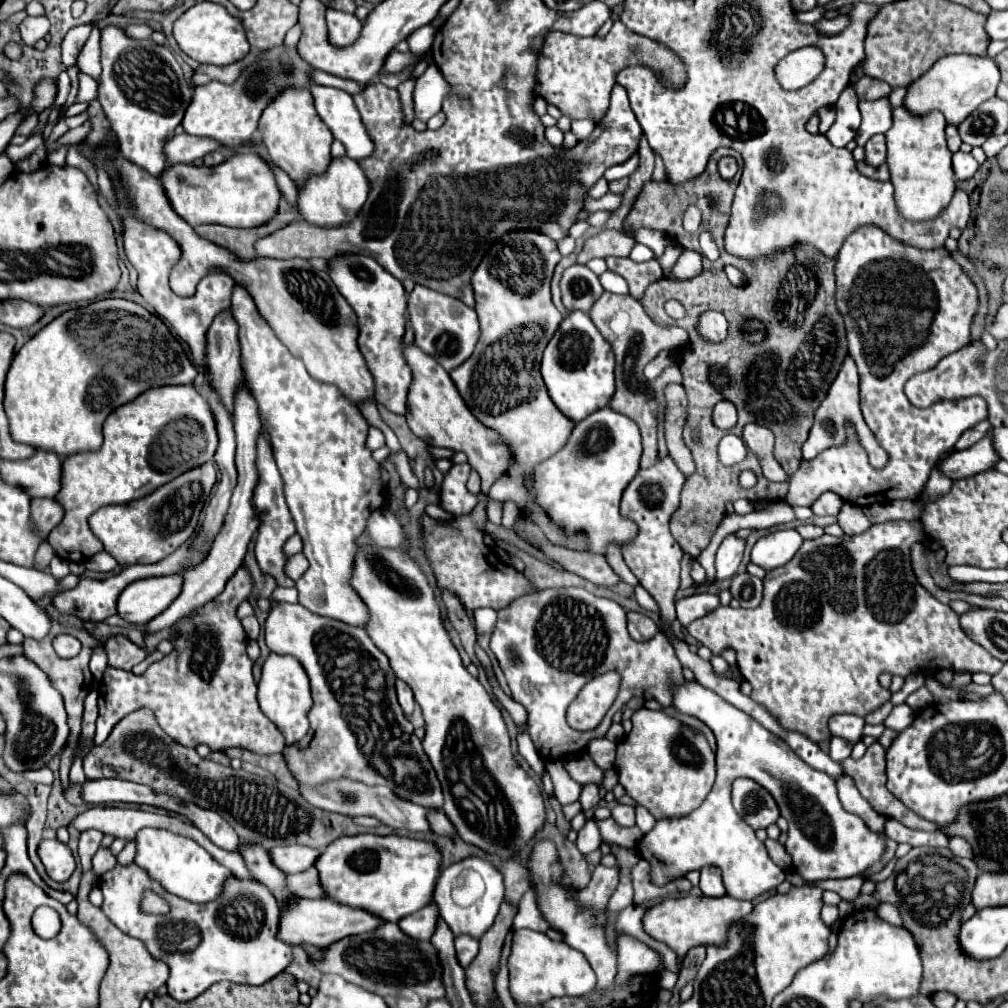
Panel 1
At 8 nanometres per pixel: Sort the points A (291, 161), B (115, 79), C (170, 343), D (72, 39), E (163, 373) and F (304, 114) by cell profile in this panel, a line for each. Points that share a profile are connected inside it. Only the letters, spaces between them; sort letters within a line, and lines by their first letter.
A F
B
C E
D

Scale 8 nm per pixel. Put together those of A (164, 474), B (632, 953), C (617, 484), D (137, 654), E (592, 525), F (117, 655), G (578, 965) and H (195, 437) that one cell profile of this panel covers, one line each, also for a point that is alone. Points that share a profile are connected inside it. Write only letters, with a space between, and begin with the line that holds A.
A H
B
C E
D F
G

